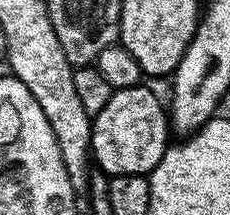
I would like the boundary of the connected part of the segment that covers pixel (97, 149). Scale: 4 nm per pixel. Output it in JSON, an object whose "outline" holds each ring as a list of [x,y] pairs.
{"outline":[[[139,84],[132,88],[115,90],[112,100],[100,113],[93,115],[90,128],[90,153],[97,169],[107,176],[116,174],[144,174],[160,164],[171,137],[168,110],[146,87]]]}

